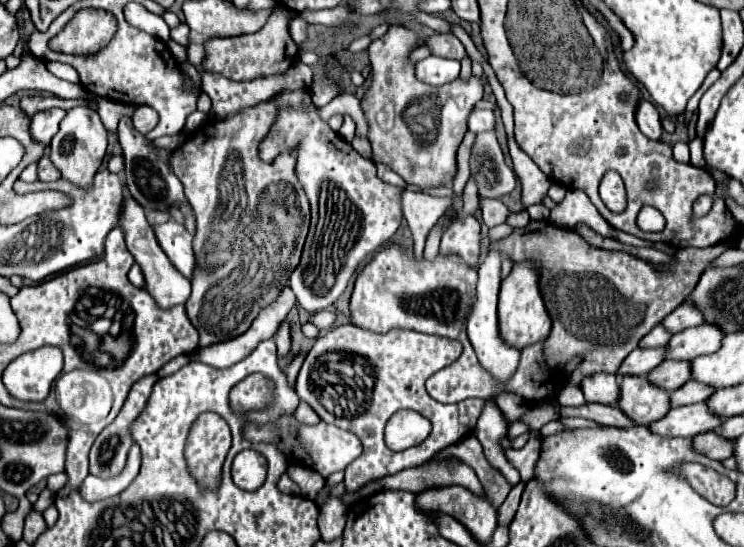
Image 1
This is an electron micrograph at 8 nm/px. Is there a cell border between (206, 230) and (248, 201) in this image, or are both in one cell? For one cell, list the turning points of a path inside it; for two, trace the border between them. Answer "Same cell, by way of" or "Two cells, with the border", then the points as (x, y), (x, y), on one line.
Same cell, by way of (235, 220)

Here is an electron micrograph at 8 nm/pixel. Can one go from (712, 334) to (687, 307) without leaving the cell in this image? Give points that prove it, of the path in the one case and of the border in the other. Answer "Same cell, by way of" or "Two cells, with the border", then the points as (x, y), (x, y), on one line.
Two cells, with the border (672, 334), (680, 333), (682, 330), (689, 329), (689, 327), (697, 327), (697, 325), (702, 325), (704, 322)

